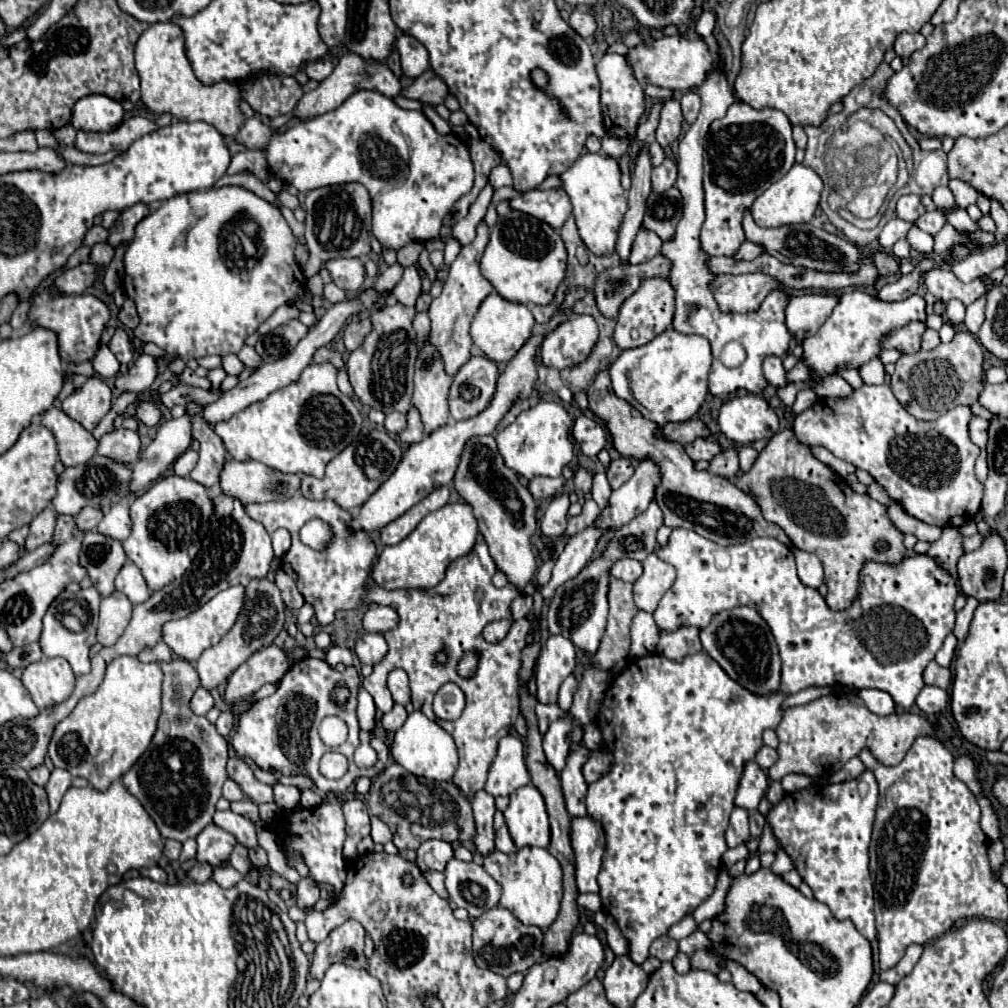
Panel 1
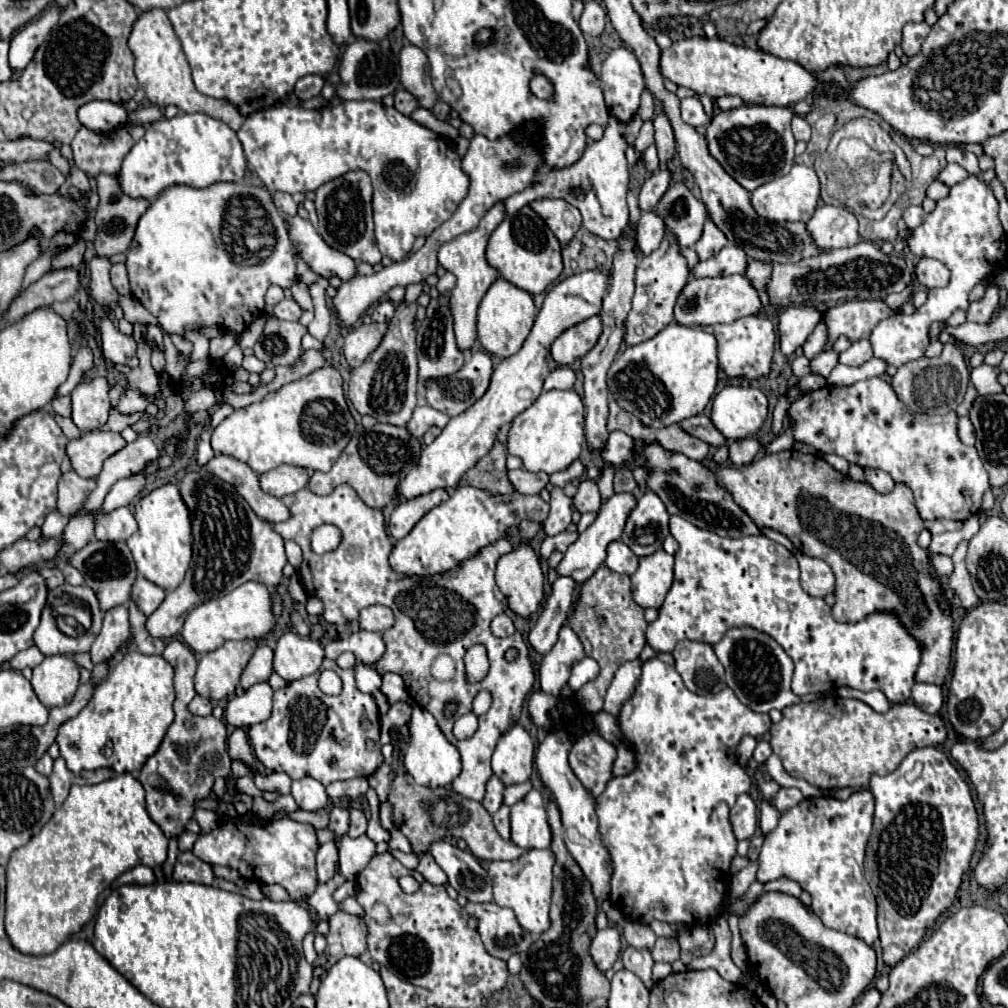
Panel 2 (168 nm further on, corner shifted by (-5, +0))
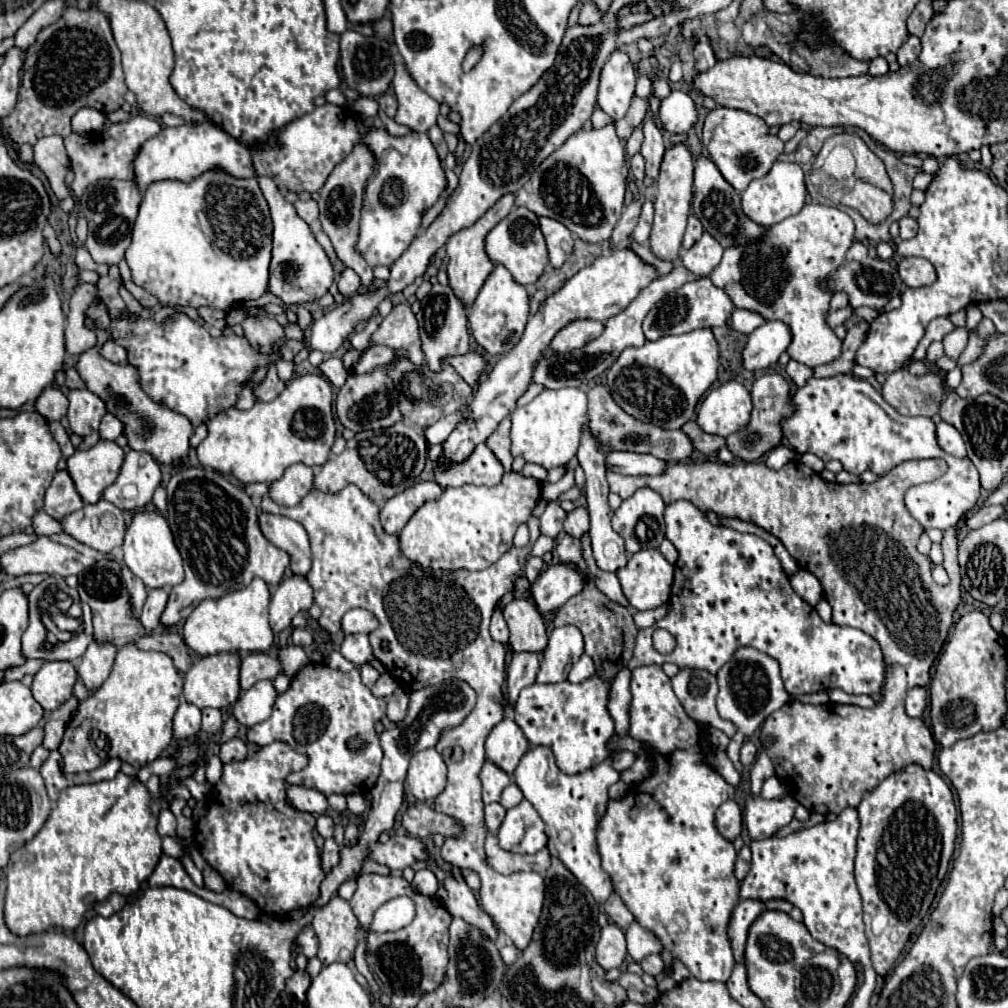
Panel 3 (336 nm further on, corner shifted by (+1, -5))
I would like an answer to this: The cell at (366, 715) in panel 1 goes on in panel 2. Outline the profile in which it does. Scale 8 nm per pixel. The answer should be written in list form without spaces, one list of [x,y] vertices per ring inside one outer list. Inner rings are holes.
[[[360,662],[354,664],[356,670],[356,686],[360,692],[376,692],[380,688],[380,674],[374,668],[368,668]]]

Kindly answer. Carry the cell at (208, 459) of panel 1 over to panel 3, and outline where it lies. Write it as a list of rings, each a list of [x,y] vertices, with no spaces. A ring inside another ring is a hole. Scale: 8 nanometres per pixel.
[[[260,511],[260,529],[264,537],[278,549],[290,555],[290,569],[294,575],[306,575],[312,567],[310,545],[304,527],[282,515],[268,515]]]

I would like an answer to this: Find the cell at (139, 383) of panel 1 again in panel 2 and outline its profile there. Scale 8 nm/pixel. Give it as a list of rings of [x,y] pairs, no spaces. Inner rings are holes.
[[[128,388],[118,400],[118,410],[122,414],[132,414],[132,412],[144,410],[148,404],[154,404],[154,402],[148,402],[148,398],[144,398],[144,394],[138,388]]]

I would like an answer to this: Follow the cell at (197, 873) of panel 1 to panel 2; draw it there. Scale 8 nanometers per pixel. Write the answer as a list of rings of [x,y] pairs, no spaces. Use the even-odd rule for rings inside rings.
[[[180,852],[172,878],[180,880],[180,882],[200,882],[200,884],[214,882],[212,866],[200,858],[196,858],[192,852]]]

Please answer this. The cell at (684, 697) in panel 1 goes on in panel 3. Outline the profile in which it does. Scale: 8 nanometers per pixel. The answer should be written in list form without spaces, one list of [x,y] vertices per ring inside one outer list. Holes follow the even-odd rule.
[[[658,665],[636,667],[636,669],[632,671],[632,675],[630,675],[630,691],[632,691],[632,705],[630,705],[630,737],[640,739],[642,743],[652,745],[652,755],[654,755],[656,771],[654,771],[644,783],[640,783],[638,787],[630,789],[630,791],[626,793],[626,797],[622,797],[622,799],[618,799],[618,801],[610,799],[608,809],[606,809],[606,815],[602,817],[602,821],[600,821],[600,825],[598,825],[598,851],[600,851],[600,857],[602,857],[602,869],[610,875],[610,879],[612,879],[612,883],[614,883],[614,889],[620,893],[624,905],[630,909],[630,913],[636,917],[636,921],[658,937],[658,941],[660,941],[660,945],[662,945],[660,955],[662,955],[662,959],[664,959],[664,971],[672,973],[674,961],[680,961],[680,963],[684,963],[684,965],[688,967],[690,975],[696,977],[698,981],[722,981],[722,983],[726,983],[726,981],[730,979],[730,973],[732,973],[732,967],[734,967],[732,947],[730,947],[730,939],[728,939],[728,931],[726,931],[726,929],[728,929],[732,911],[734,911],[734,907],[736,907],[738,901],[740,901],[740,897],[738,897],[740,887],[738,887],[738,879],[734,877],[736,849],[734,849],[732,841],[724,839],[724,837],[718,833],[718,829],[716,829],[716,825],[714,825],[714,813],[716,813],[716,809],[718,809],[728,797],[730,797],[730,799],[734,797],[734,787],[728,785],[728,783],[704,761],[704,759],[706,759],[706,753],[708,753],[706,731],[704,731],[696,721],[692,721],[692,719],[684,713],[684,709],[682,709],[678,697],[676,697],[674,691],[672,691],[670,677],[662,671],[662,667],[658,667]]]

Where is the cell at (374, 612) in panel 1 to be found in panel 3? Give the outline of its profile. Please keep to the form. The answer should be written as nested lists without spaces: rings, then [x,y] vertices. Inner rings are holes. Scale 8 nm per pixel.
[[[350,609],[342,617],[342,631],[346,635],[350,635],[350,633],[370,633],[376,627],[378,627],[378,621],[366,609]]]

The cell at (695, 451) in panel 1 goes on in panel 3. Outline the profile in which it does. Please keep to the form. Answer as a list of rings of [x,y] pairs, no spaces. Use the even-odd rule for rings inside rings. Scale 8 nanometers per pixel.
[[[594,385],[588,391],[588,429],[598,439],[598,447],[604,455],[608,455],[610,451],[634,451],[634,453],[650,453],[664,461],[676,463],[690,457],[694,449],[682,429],[666,431],[662,427],[654,427],[652,423],[638,423],[638,419],[626,415],[626,411],[622,411],[622,407],[614,403],[610,391],[606,391],[606,385]]]

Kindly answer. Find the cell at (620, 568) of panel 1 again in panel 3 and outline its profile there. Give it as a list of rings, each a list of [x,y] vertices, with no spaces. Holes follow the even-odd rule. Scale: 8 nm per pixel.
[[[584,429],[584,433],[582,433],[582,441],[580,441],[580,447],[578,447],[578,461],[580,461],[580,467],[586,473],[584,489],[586,489],[586,509],[588,509],[588,515],[590,515],[590,531],[588,531],[588,535],[590,535],[590,543],[592,543],[594,561],[596,561],[596,565],[602,571],[616,573],[620,567],[624,567],[628,563],[628,553],[624,549],[624,539],[612,529],[612,523],[610,523],[612,511],[608,507],[606,461],[604,461],[604,453],[598,447],[596,437],[588,429]]]

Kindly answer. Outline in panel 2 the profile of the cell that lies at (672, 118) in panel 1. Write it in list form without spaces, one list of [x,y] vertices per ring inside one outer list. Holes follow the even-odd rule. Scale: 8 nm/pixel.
[[[660,112],[654,118],[654,128],[656,128],[656,148],[660,164],[666,164],[676,152],[676,138],[672,134],[672,124],[668,122],[668,116],[664,112]]]

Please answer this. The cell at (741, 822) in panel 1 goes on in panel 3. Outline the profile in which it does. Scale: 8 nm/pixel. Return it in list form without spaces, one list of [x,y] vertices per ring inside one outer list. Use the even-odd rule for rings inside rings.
[[[726,801],[726,803],[722,803],[718,807],[718,811],[716,811],[716,827],[730,841],[734,841],[742,833],[742,827],[744,827],[742,811],[736,805],[736,801]]]

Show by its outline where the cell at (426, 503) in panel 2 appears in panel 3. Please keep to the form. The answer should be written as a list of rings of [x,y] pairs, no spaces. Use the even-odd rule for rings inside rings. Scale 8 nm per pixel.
[[[420,481],[414,487],[408,487],[406,491],[394,495],[388,499],[380,511],[380,521],[386,533],[398,535],[408,519],[426,503],[432,499],[438,499],[442,495],[442,487],[438,487],[436,481]]]

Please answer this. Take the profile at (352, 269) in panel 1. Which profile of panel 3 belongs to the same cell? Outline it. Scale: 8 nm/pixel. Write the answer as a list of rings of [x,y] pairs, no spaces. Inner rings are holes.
[[[258,177],[260,189],[270,205],[272,217],[272,259],[270,259],[270,279],[268,293],[276,295],[284,305],[306,305],[310,301],[318,301],[334,281],[334,267],[324,249],[318,245],[314,235],[310,233],[308,223],[298,217],[294,205],[286,201],[284,193],[278,189],[274,179]]]

